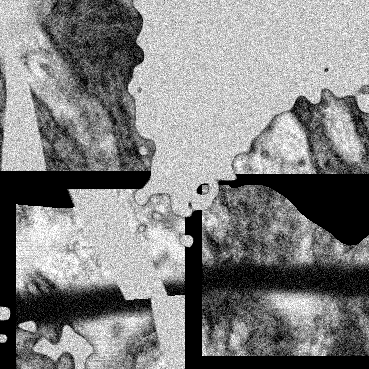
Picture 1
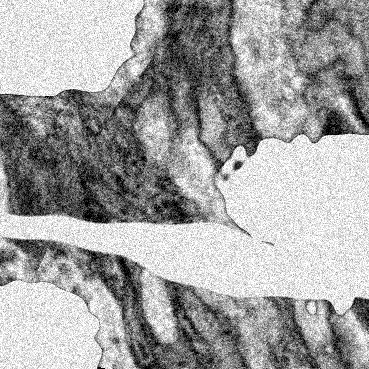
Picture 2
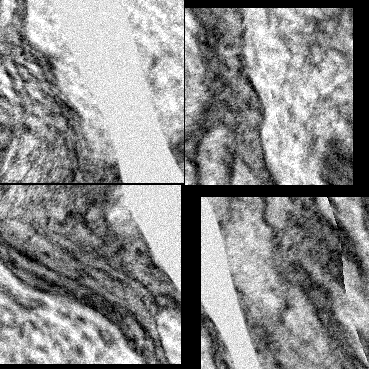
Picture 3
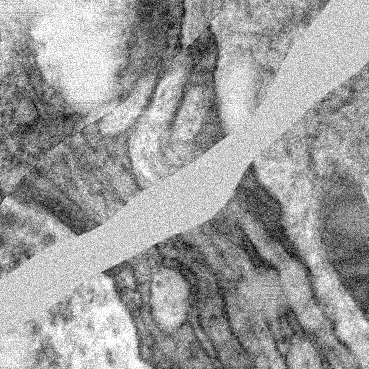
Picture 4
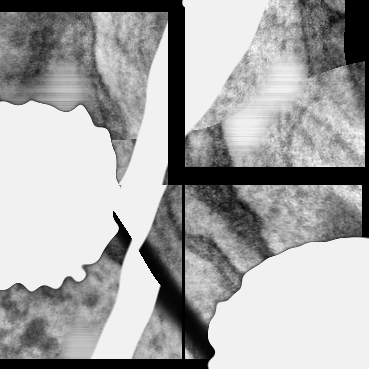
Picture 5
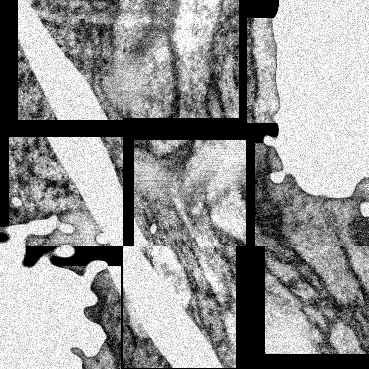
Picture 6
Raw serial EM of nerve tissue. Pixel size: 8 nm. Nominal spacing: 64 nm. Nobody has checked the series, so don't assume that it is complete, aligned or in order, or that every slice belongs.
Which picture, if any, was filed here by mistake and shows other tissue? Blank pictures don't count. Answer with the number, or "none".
none

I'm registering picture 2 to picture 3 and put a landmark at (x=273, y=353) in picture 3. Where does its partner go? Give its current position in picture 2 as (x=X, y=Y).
(x=221, y=322)

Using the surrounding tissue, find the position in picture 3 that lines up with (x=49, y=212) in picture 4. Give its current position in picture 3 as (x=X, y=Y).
(x=72, y=298)

